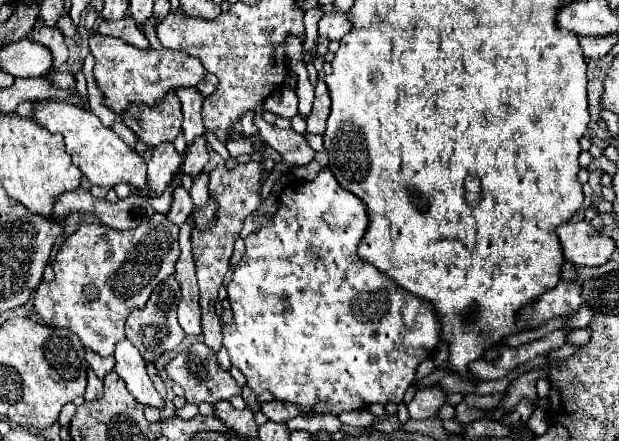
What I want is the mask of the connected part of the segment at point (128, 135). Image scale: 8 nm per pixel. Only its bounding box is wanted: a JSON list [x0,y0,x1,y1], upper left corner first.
[112,120,138,150]

